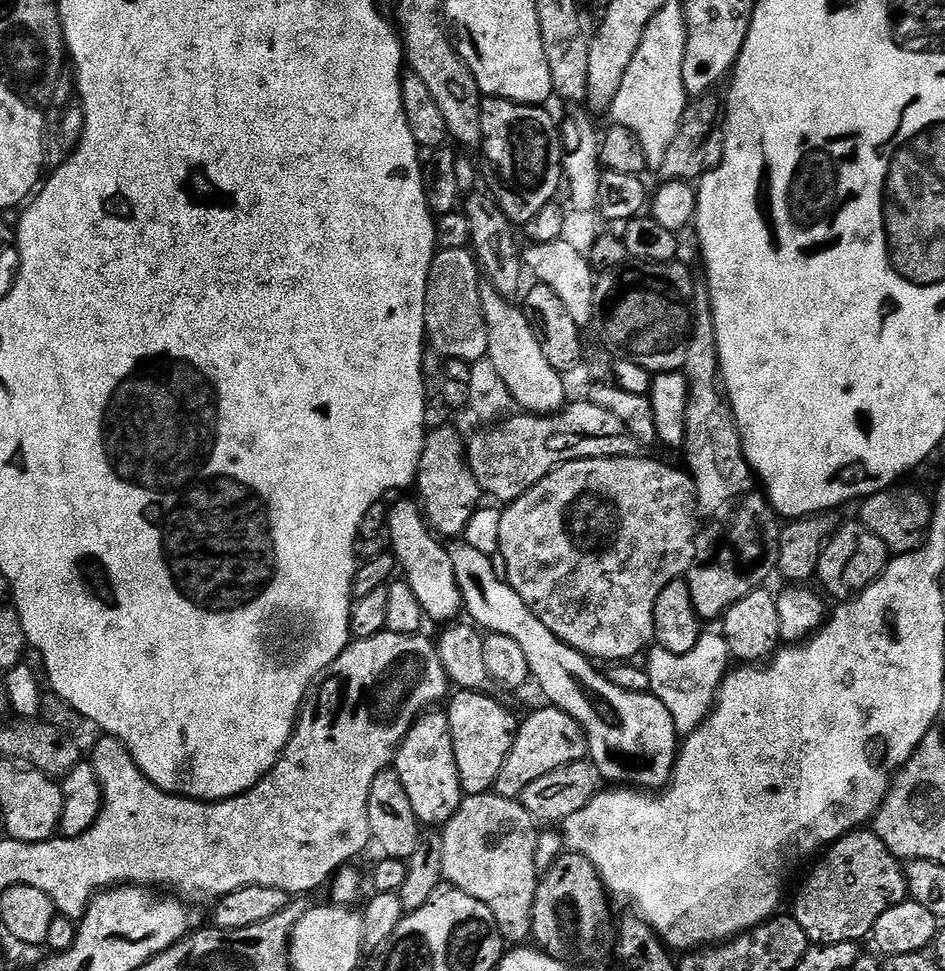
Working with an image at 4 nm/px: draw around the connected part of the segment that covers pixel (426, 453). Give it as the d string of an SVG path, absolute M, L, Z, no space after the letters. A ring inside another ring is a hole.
M436 428L424 437L424 449L416 475L415 491L420 491L419 507L428 527L437 537L463 537L470 518L481 507L482 493L468 465L466 440L452 428Z

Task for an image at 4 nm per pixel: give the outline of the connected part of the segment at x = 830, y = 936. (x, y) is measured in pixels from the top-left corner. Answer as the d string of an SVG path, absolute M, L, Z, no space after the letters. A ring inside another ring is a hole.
M875 831L849 832L836 843L829 844L816 862L812 873L805 878L804 885L797 890L796 901L790 909L792 919L798 922L798 926L802 926L806 938L812 944L863 941L863 936L864 939L871 937L874 922L878 922L878 918L884 911L893 904L904 903L908 896L908 877L905 865L897 860L896 855L888 849L886 842L882 842L882 838L876 836Z

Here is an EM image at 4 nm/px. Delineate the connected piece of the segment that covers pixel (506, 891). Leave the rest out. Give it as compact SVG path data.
M495 791L465 796L454 818L442 828L442 870L444 880L452 887L478 898L496 923L505 945L520 946L532 935L534 894L540 885L540 876L534 866L534 846L538 846L538 824L532 819L519 799L497 796Z

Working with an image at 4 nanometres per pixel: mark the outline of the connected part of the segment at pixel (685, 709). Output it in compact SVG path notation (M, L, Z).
M704 630L694 650L686 650L686 654L670 654L656 646L647 656L646 671L651 695L656 696L666 710L670 710L677 733L681 737L690 735L712 711L716 703L716 691L730 671L730 657L723 635L719 631Z

